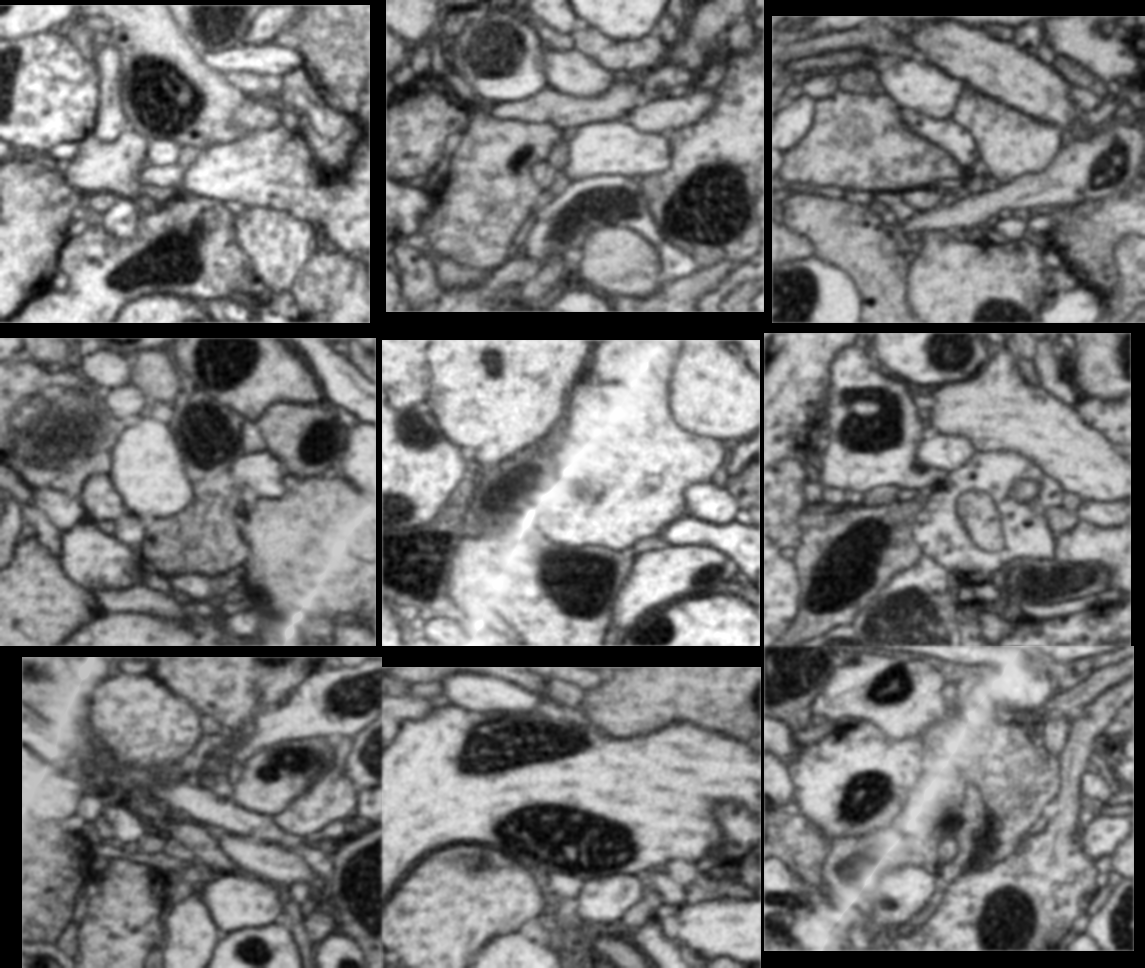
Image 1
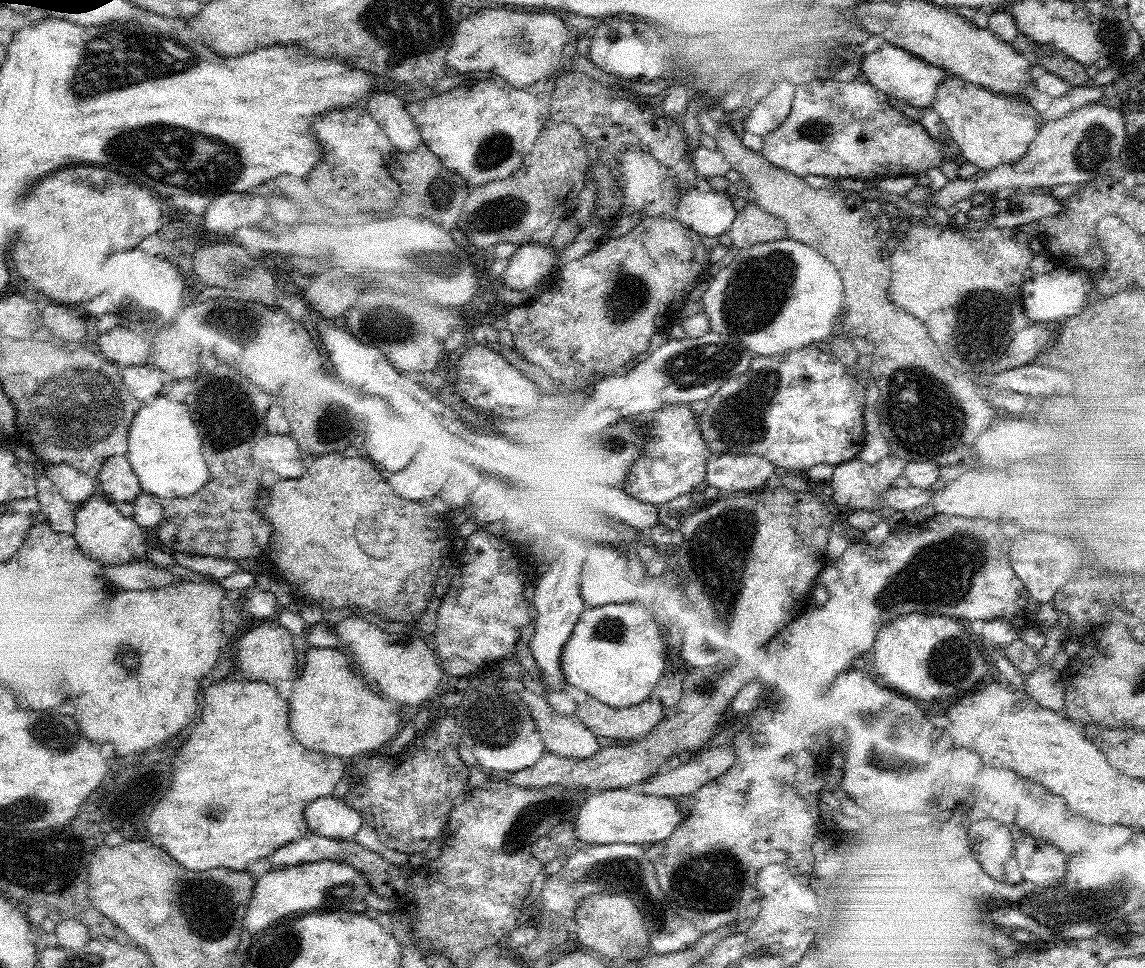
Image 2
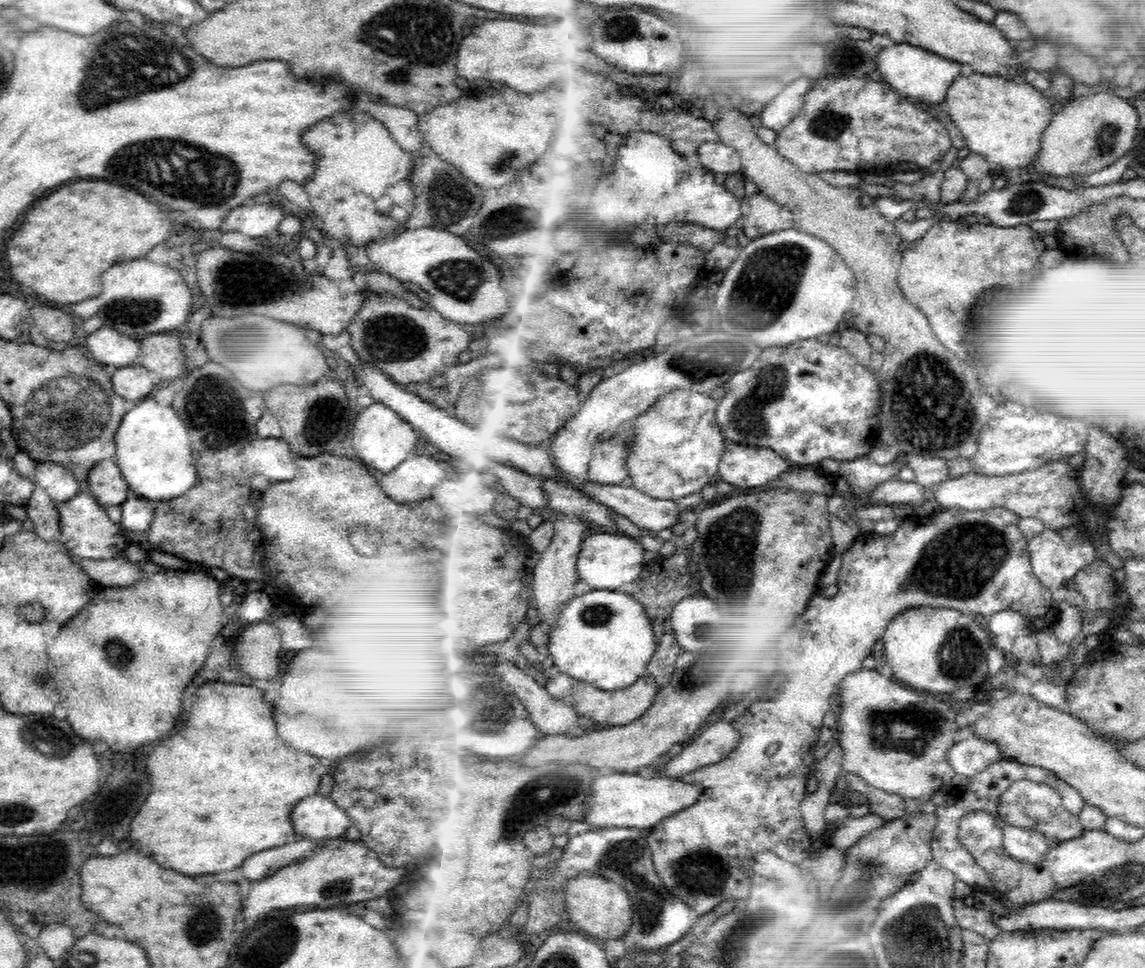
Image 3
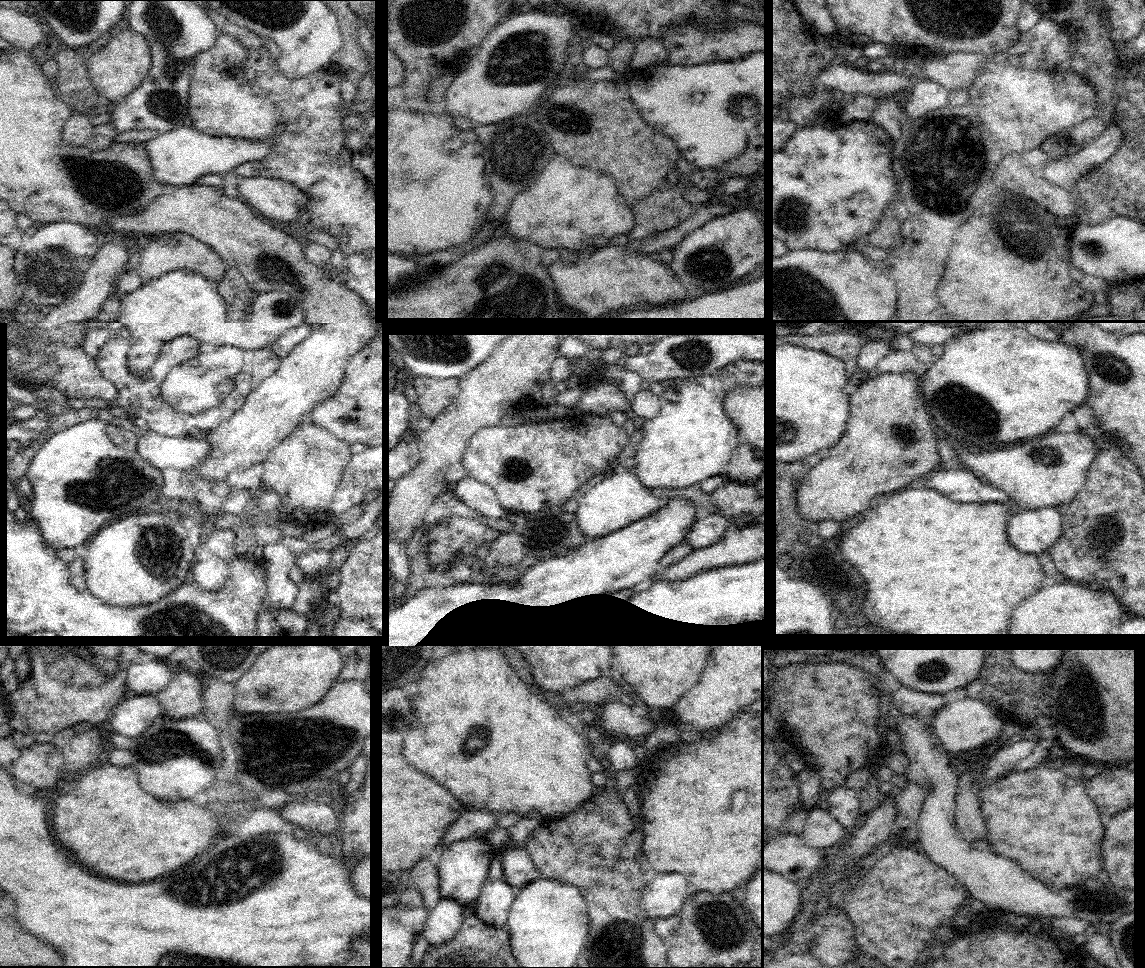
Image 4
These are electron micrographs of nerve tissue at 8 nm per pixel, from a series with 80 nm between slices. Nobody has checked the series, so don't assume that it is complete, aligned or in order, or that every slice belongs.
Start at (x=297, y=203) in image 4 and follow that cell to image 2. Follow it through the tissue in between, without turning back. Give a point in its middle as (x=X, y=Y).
(x=713, y=764)

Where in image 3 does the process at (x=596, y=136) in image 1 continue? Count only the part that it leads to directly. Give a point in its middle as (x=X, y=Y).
(x=620, y=800)

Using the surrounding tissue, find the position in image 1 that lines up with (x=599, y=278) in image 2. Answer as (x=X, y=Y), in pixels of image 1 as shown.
(x=982, y=902)

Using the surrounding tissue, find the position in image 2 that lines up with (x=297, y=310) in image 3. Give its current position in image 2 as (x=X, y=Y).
(x=290, y=296)

